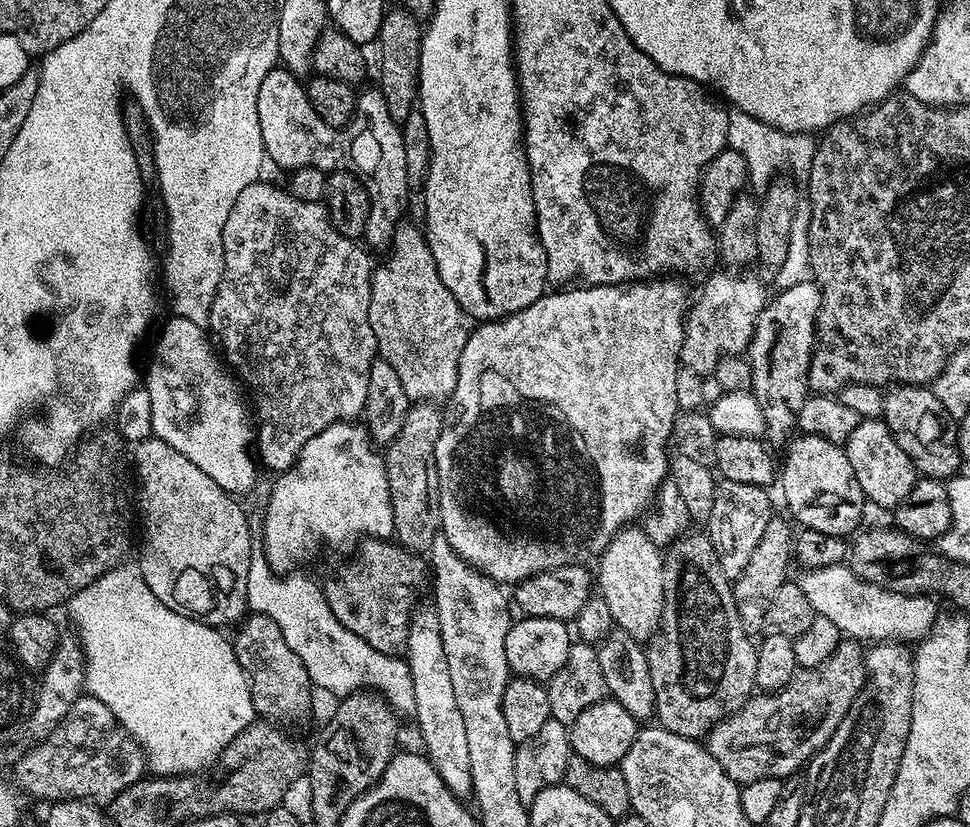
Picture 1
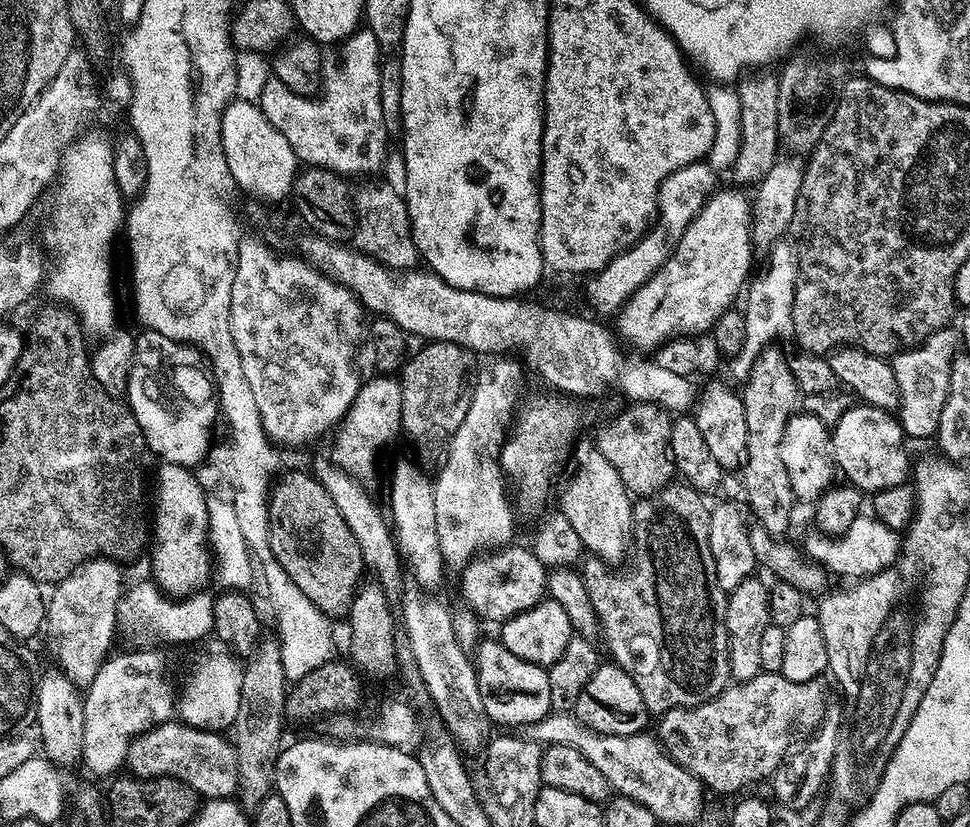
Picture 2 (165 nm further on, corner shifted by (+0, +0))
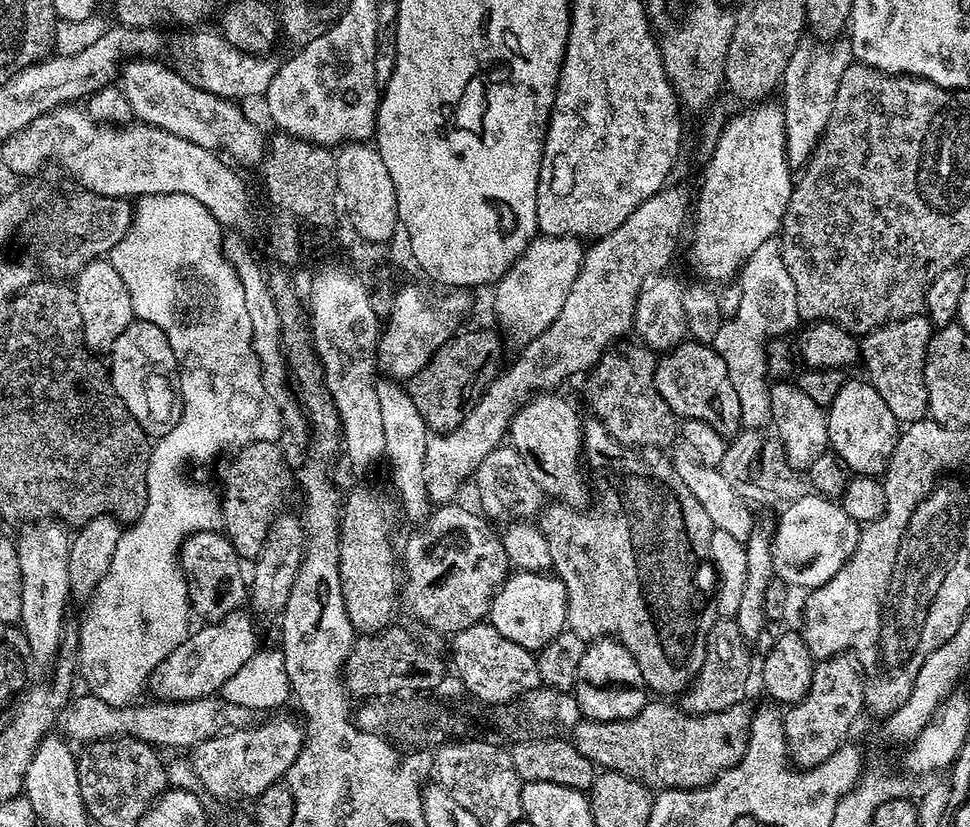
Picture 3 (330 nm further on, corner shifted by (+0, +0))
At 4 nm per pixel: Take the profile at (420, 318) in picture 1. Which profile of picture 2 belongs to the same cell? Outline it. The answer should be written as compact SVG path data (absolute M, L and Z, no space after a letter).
M372 184L369 188L355 193L354 203L356 205L355 247L379 264L385 264L387 268L415 269L421 255L412 236L412 223L403 195L397 189L395 192L388 184Z

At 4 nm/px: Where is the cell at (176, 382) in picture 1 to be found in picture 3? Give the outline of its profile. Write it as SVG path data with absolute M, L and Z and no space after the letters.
M136 320L116 340L110 349L112 372L110 379L116 396L136 419L145 433L160 434L173 423L172 407L178 404L178 369L166 342L166 334L145 320Z

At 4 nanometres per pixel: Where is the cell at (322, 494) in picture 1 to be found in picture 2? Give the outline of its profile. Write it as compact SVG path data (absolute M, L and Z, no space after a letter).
M373 375L373 380L365 379L361 383L358 394L350 406L350 410L339 425L336 436L336 456L334 460L342 471L346 471L354 479L369 482L376 476L376 455L402 429L402 386L395 375Z

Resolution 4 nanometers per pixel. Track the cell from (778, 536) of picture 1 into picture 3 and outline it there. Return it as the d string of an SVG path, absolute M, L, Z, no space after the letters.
M717 619L716 625L708 631L708 645L702 670L679 697L679 707L692 713L693 716L701 716L711 712L721 712L741 703L745 699L744 691L748 688L748 679L751 676L753 679L754 676L752 656L754 657L753 649L749 641L742 638L742 630L738 630L735 619Z

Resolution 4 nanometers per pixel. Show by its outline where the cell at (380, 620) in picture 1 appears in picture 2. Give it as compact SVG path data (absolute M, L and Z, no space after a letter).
M311 471L288 472L275 481L270 492L268 512L268 541L276 560L286 569L289 578L318 606L318 610L329 618L347 617L350 606L354 602L358 589L361 587L360 575L365 575L366 567L362 551L355 541L351 528L339 513L338 506L331 500L330 494L319 483Z

